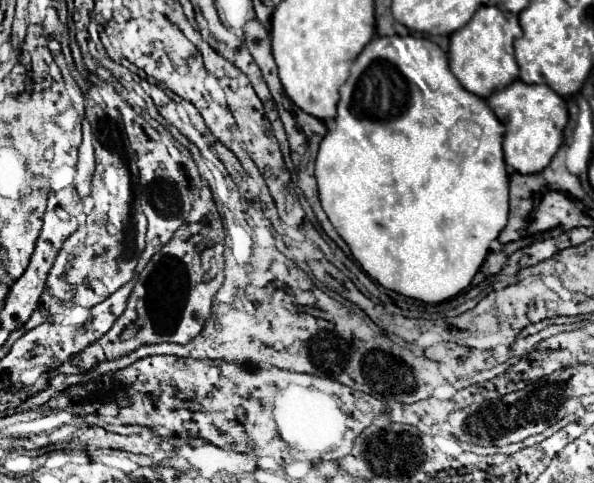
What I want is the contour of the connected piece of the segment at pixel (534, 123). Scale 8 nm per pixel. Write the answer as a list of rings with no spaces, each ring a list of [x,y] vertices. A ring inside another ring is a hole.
[[[518,79],[492,93],[488,97],[488,105],[506,127],[502,141],[506,165],[518,173],[538,173],[548,167],[562,143],[562,131],[568,123],[566,101],[548,85],[528,85]]]

